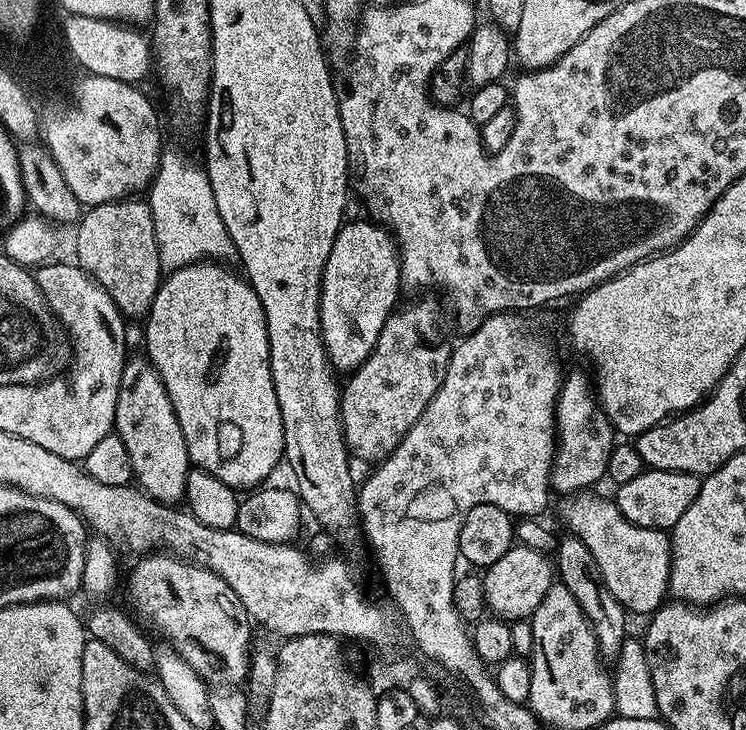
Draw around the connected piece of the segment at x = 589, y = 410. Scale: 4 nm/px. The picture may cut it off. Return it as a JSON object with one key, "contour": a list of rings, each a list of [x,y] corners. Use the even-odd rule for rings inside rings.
{"contour":[[[580,372],[565,375],[556,399],[556,453],[552,459],[551,491],[580,494],[591,489],[588,488],[591,484],[603,481],[608,475],[610,454],[617,443],[618,433],[600,408],[593,381]]]}

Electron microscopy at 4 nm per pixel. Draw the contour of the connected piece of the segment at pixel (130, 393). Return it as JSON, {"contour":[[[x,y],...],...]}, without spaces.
{"contour":[[[147,358],[125,359],[118,386],[114,432],[122,438],[130,453],[135,483],[143,491],[153,500],[169,506],[184,500],[186,478],[190,471],[186,438],[182,438],[182,426],[178,426],[170,394],[166,392],[158,370]]]}

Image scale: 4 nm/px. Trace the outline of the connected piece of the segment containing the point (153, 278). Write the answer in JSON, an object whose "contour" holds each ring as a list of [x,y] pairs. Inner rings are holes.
{"contour":[[[125,198],[109,204],[89,207],[81,215],[74,231],[76,231],[75,263],[102,285],[106,294],[110,294],[110,298],[118,306],[121,314],[128,318],[131,316],[147,317],[148,308],[152,305],[154,294],[158,294],[162,279],[158,247],[154,238],[154,221],[151,218],[151,208],[147,199]]]}

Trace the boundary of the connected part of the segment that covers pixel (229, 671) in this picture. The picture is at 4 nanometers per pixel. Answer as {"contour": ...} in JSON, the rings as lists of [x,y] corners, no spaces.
{"contour":[[[148,554],[137,560],[140,561],[133,568],[128,584],[128,596],[136,606],[135,615],[141,621],[149,620],[164,635],[163,639],[171,644],[204,680],[213,685],[243,685],[248,679],[248,643],[252,640],[253,625],[242,602],[238,602],[238,594],[234,594],[234,590],[230,590],[230,586],[222,582],[218,574],[187,559],[177,558],[172,554]]]}

